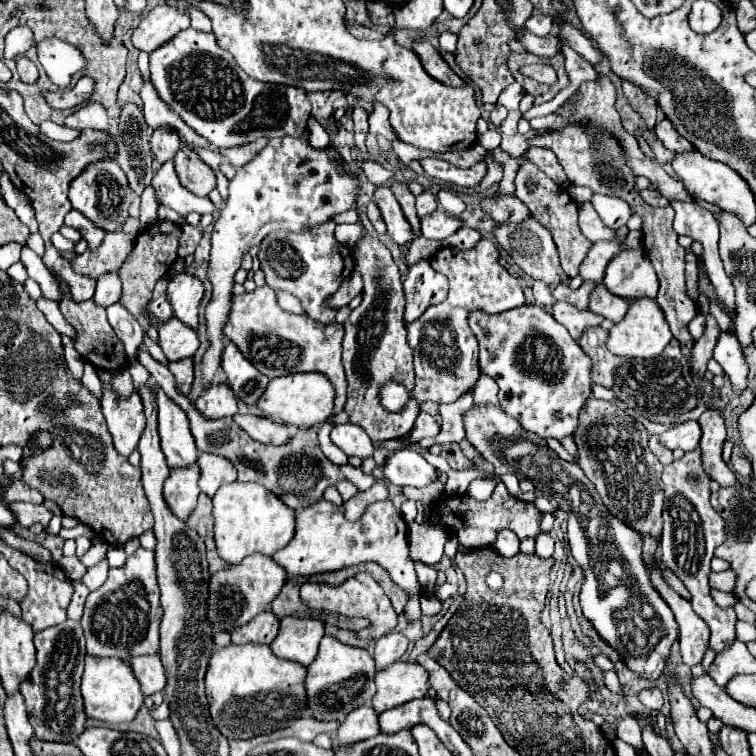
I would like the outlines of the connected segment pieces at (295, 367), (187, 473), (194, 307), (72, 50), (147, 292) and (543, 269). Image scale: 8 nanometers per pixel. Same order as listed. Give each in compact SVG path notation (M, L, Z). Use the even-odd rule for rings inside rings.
M264 285L252 293L232 295L230 315L222 331L242 351L242 355L268 379L300 373L300 371L326 373L326 377L332 381L336 389L334 413L342 411L346 403L346 387L348 387L342 367L344 325L340 323L324 325L320 321L314 321L308 313L296 315L284 311L276 301L276 293L268 285Z
M192 463L188 467L174 467L170 469L170 477L164 483L164 499L174 511L176 517L182 521L192 513L196 507L196 499L200 493L198 487L198 465Z
M178 273L170 279L168 301L174 307L174 315L190 327L198 327L198 307L204 299L204 285L190 273Z
M55 37L38 43L38 59L58 89L66 89L74 73L84 67L82 53L73 45Z
M164 219L164 221L158 221L150 227L146 227L136 243L134 243L134 249L130 251L130 255L126 257L124 265L120 267L120 281L122 281L122 297L120 297L120 303L136 317L148 317L148 305L152 301L152 291L154 291L154 285L156 281L168 273L168 269L172 267L172 263L176 261L176 249L178 249L178 239L182 235L182 229L180 225Z
M528 217L516 225L510 223L498 223L494 227L494 235L496 241L500 243L500 247L514 259L514 263L530 277L534 279L542 279L548 285L558 285L558 283L566 283L566 275L558 263L558 253L556 253L556 245L550 237L550 231L544 229L534 217Z

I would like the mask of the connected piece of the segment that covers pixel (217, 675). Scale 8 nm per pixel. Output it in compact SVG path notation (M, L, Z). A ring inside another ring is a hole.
M246 643L218 649L210 657L204 679L208 683L206 695L210 697L210 715L214 725L228 739L250 739L284 729L294 719L302 717L308 707L304 679L306 667L276 657L270 651L270 645Z

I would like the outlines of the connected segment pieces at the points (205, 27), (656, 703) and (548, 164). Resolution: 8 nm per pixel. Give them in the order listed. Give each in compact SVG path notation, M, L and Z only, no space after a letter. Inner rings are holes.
M190 7L190 17L192 17L192 27L200 29L200 31L212 31L210 19L196 7Z
M656 687L642 690L639 700L650 709L661 709L664 702L661 690Z
M532 147L528 149L524 155L518 157L518 165L522 165L524 161L530 161L534 165L538 165L548 177L554 177L558 185L562 185L562 189L566 189L570 185L562 165L558 165L558 157L554 151L550 149L542 149L542 147Z

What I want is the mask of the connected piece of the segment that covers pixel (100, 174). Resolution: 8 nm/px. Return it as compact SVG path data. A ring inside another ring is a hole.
M110 157L90 163L78 177L70 183L70 201L72 207L84 213L90 221L94 221L104 231L118 231L124 219L128 217L128 207L132 203L134 191L128 187L124 171L118 167L118 163Z

